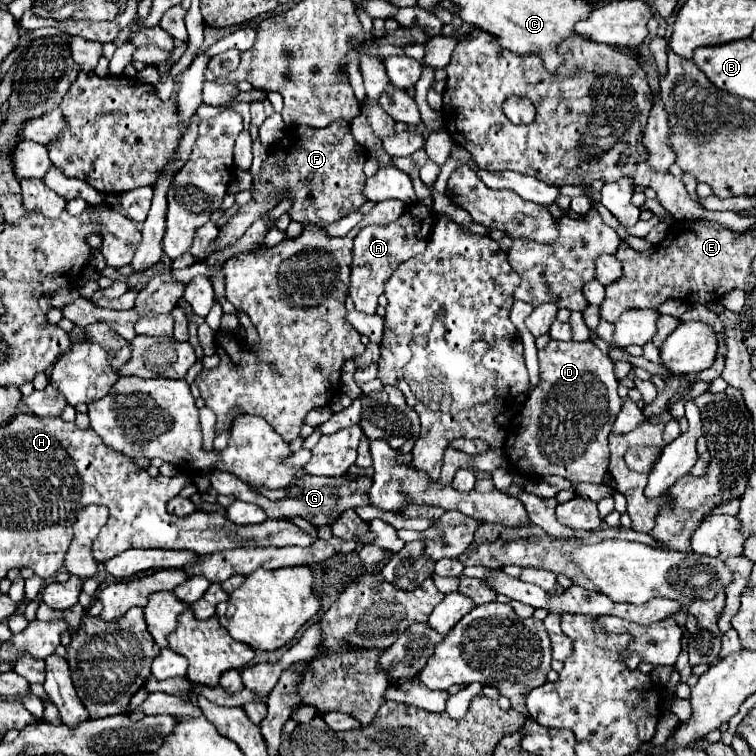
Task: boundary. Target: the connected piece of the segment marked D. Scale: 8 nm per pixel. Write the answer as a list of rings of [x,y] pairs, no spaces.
[[[551,341],[545,349],[539,351],[539,367],[541,367],[541,373],[539,373],[539,385],[529,393],[529,399],[525,401],[523,409],[519,411],[519,415],[511,421],[509,429],[507,429],[507,439],[505,439],[505,453],[507,453],[507,463],[509,463],[509,469],[511,473],[517,473],[517,475],[525,475],[525,477],[549,477],[549,475],[559,475],[559,477],[565,477],[565,479],[571,479],[573,481],[573,487],[577,483],[601,483],[603,481],[603,475],[607,473],[607,465],[609,465],[609,447],[607,447],[607,437],[611,433],[611,427],[613,427],[613,421],[617,417],[617,413],[621,411],[623,407],[623,399],[619,397],[617,393],[617,379],[613,375],[613,361],[601,353],[593,341],[583,341],[583,343],[575,343],[575,341]]]

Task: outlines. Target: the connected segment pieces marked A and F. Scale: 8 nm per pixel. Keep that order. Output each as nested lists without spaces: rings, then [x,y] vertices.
[[[413,203],[405,209],[405,213],[397,221],[389,225],[367,225],[359,231],[359,235],[353,241],[351,283],[349,283],[349,297],[355,303],[357,311],[375,313],[377,299],[383,293],[383,287],[389,281],[395,267],[401,261],[425,251],[433,227],[435,227],[433,211],[423,203]]]
[[[335,121],[323,129],[305,125],[289,127],[285,137],[267,151],[261,171],[253,175],[253,201],[279,195],[277,201],[293,201],[287,211],[291,221],[325,227],[357,211],[365,203],[365,197],[361,197],[361,185],[365,185],[367,179],[363,173],[365,161],[367,149],[353,139],[347,121]]]

